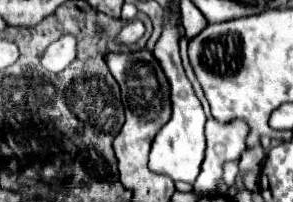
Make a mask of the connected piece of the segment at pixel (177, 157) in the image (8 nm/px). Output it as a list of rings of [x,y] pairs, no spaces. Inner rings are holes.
[[[175,16],[165,18],[165,30],[153,50],[153,56],[157,56],[161,68],[171,84],[173,114],[171,114],[171,120],[161,128],[161,132],[153,140],[151,154],[149,154],[149,168],[153,168],[155,172],[161,172],[161,174],[167,174],[173,180],[193,184],[195,178],[199,176],[203,154],[205,154],[205,134],[203,134],[205,112],[203,112],[203,106],[191,88],[191,82],[187,80],[187,76],[183,72],[181,58],[179,58],[179,32],[177,32],[175,22],[177,22]]]

